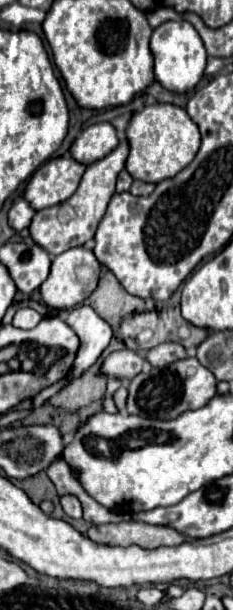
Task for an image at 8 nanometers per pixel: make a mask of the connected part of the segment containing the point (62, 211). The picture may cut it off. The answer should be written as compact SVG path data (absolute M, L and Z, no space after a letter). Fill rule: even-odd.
M123 140L109 156L87 166L77 190L73 192L73 196L69 200L65 200L57 206L39 210L33 216L33 222L29 226L29 236L33 238L33 242L39 244L43 250L47 250L51 256L57 256L73 246L83 246L87 240L91 240L95 236L99 220L103 218L103 214L107 210L111 196L115 194L117 174L123 170L127 154L129 154L129 146Z

